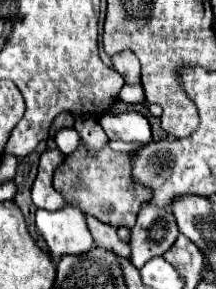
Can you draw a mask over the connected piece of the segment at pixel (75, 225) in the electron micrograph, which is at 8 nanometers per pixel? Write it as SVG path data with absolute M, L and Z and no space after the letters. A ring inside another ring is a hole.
M66 205L60 211L38 209L36 227L48 243L52 259L60 259L62 255L82 255L94 247L84 213L78 207Z

